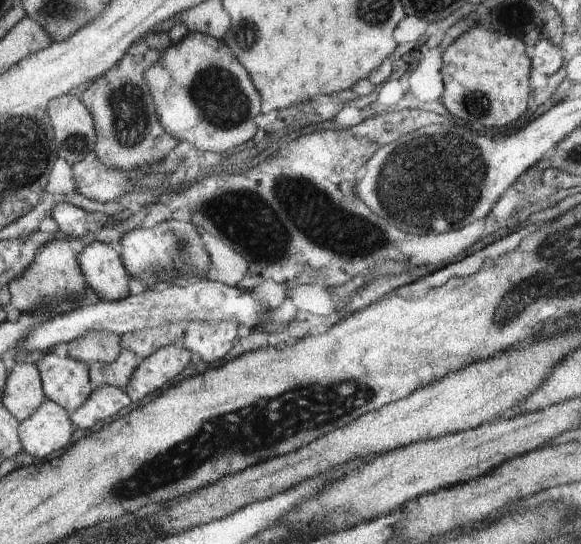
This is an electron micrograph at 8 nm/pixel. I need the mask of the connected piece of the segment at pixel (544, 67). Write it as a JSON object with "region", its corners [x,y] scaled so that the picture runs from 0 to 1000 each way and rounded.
{"region":[[[928,75],[921,86],[910,86],[905,97],[912,110],[914,131],[943,145],[947,140],[957,140],[972,116],[972,99],[964,86],[938,75]]]}

